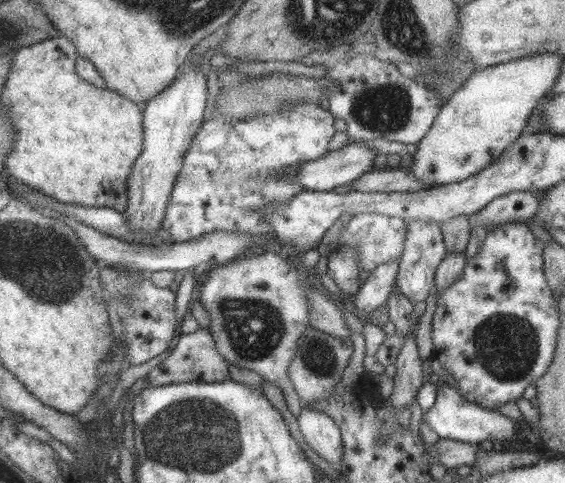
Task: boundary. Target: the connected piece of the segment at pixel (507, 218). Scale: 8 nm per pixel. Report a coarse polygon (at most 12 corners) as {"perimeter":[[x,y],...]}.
{"perimeter":[[538,193],[494,198],[469,216],[469,227],[524,222],[539,209]]}

